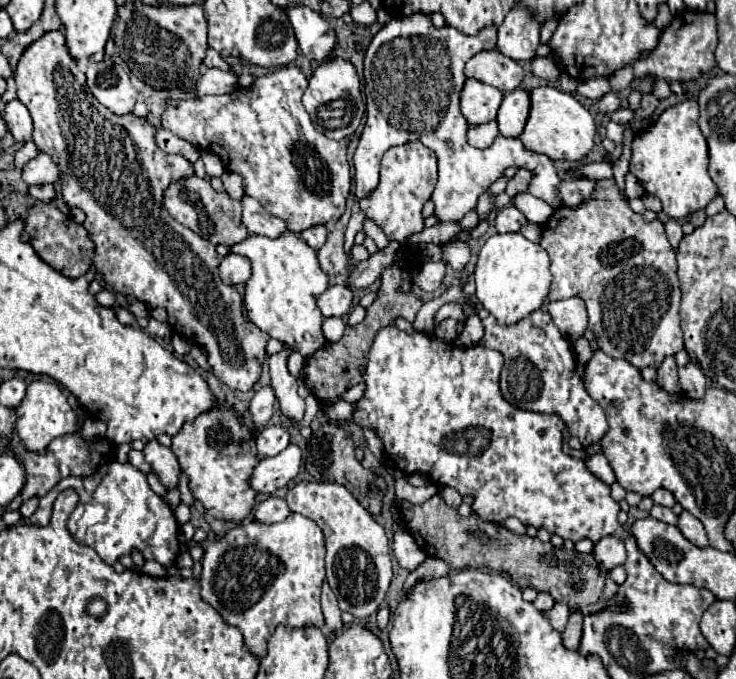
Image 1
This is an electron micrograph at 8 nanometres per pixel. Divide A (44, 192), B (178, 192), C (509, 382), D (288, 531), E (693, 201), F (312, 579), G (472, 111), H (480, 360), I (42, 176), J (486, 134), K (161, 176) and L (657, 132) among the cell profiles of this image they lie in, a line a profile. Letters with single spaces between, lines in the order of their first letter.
A
B
C
D F
E L
G
H
I
J
K

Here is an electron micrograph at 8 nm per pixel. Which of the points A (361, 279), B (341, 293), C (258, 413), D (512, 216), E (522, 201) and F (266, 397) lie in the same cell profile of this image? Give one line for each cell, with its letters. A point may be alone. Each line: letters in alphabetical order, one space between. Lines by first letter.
A
B
C F
D
E

